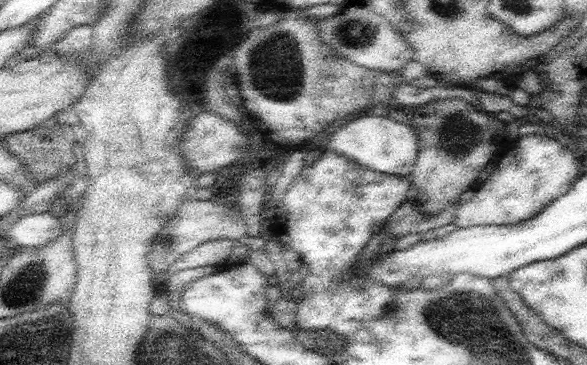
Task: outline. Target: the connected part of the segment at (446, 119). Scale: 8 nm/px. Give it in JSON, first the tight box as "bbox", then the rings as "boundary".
{"bbox":[409,98,505,215],"boundary":[[[457,98],[435,99],[430,103],[415,107],[412,115],[414,128],[418,131],[419,151],[418,159],[411,178],[409,199],[415,202],[417,209],[424,215],[435,215],[459,201],[461,195],[475,188],[478,177],[499,149],[499,143],[505,141],[505,126],[496,114],[479,112],[471,104]]]}

